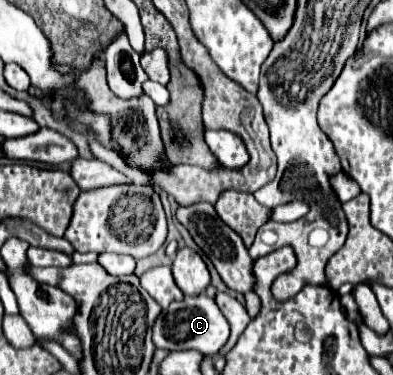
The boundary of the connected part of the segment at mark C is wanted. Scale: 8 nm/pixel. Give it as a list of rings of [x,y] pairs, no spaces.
[[[199,294],[199,296],[185,296],[183,302],[175,302],[177,308],[173,314],[159,314],[155,326],[153,326],[153,342],[157,348],[165,348],[165,350],[187,350],[193,348],[205,356],[209,354],[217,354],[225,342],[229,340],[229,322],[225,320],[225,316],[221,314],[221,310],[217,308],[215,300]]]

